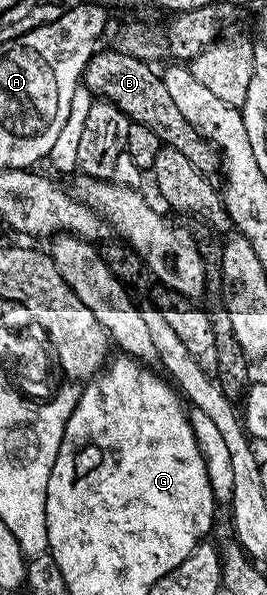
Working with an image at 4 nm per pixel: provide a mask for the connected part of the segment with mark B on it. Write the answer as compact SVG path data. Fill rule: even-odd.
M110 49L111 51L96 50L90 61L85 65L81 83L92 96L105 102L111 102L128 116L132 123L143 123L153 133L157 133L160 144L177 149L177 153L185 153L189 157L193 169L208 177L220 174L221 160L210 143L197 133L185 117L181 117L181 109L169 97L169 89L165 89L162 74L154 71L152 64L145 59L133 57L128 51Z

